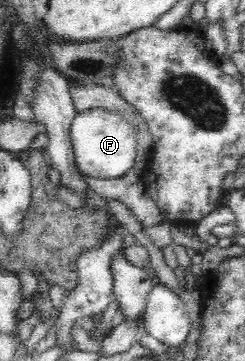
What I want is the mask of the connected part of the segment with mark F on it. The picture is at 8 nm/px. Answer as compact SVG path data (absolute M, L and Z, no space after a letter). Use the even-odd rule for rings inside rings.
M102 108L78 113L71 128L72 148L78 168L90 178L115 180L132 171L137 140L130 124L118 114Z

